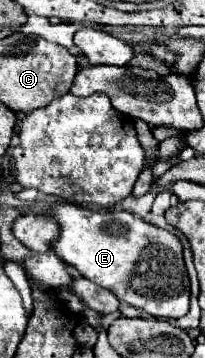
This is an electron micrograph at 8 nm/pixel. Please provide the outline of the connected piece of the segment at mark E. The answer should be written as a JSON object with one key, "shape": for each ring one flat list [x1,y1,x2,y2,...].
{"shape":[[35,200,31,206,21,208,21,212,23,214,33,212,37,216,55,220,59,224,59,238,55,238,51,242,51,250,63,262,73,266,81,276,111,290,121,302,127,302,129,306,145,310,151,316,185,316,187,314,187,310,189,310,189,276,187,276,187,270,183,264,181,242,169,230,147,224,129,212,113,212,113,210,95,212,95,210,81,208,81,206,63,202,63,200,55,200,55,202]]}

